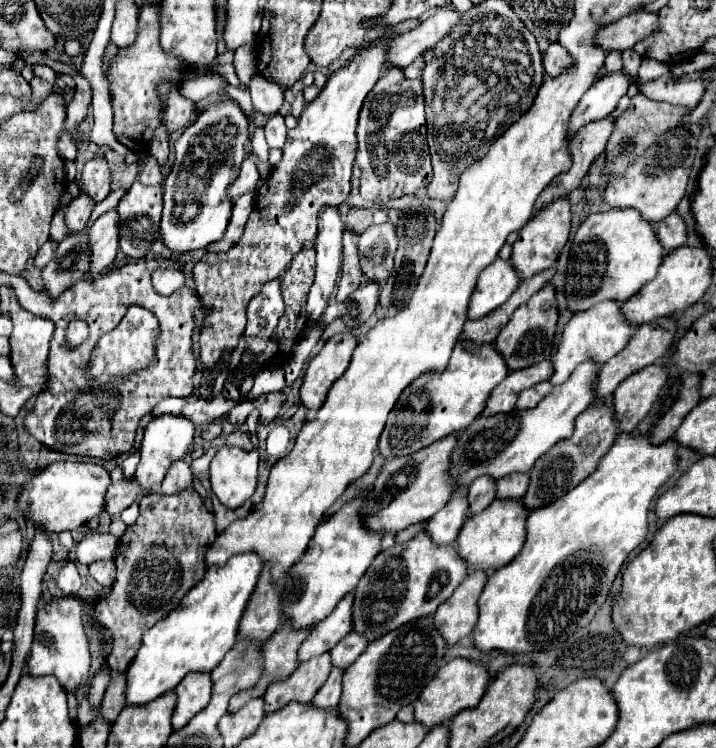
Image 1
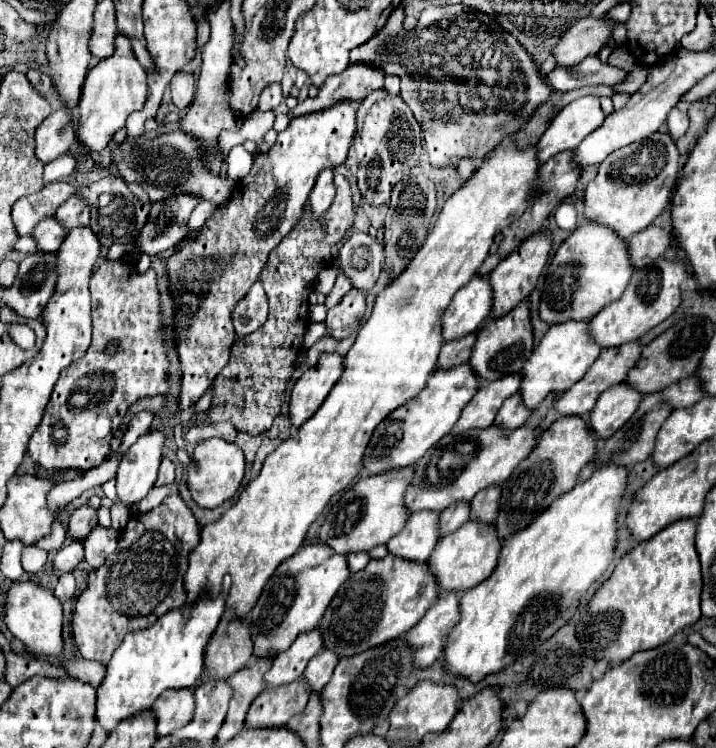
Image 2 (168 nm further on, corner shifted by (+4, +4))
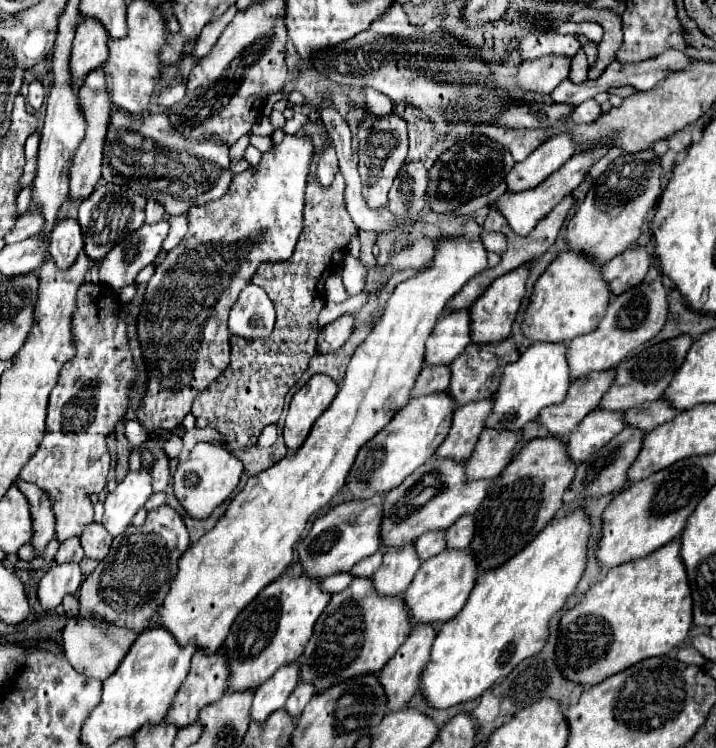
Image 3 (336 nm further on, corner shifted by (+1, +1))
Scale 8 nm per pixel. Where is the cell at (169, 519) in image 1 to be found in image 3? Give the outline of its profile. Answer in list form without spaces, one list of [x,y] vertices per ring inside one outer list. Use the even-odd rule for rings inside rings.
[[[162,505],[148,513],[144,525],[128,527],[112,543],[106,559],[84,579],[78,599],[84,621],[100,615],[102,621],[132,629],[134,633],[150,629],[152,617],[158,613],[164,597],[178,573],[178,559],[190,547],[190,535],[182,515],[170,505]]]

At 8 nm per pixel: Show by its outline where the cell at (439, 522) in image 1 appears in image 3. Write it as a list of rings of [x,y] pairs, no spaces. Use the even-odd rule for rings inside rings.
[[[414,543],[402,547],[386,547],[384,561],[378,571],[372,575],[376,591],[382,595],[402,595],[416,571],[420,569],[418,553],[414,551]]]

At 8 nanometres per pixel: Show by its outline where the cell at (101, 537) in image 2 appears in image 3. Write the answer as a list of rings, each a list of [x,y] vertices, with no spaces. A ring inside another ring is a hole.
[[[98,523],[88,525],[84,529],[84,533],[80,535],[80,539],[82,539],[84,555],[88,559],[94,559],[94,561],[102,561],[108,555],[110,547],[112,547],[112,541],[114,541],[114,537]]]

